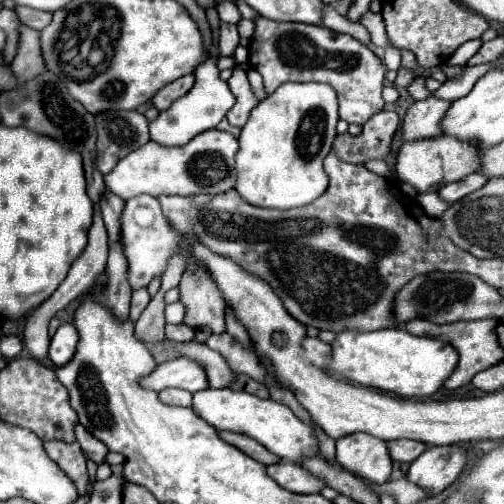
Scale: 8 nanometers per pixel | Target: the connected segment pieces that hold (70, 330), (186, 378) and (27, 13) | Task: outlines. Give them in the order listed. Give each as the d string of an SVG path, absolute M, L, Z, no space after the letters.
M63 324L49 346L49 358L53 360L53 364L59 368L63 364L67 364L75 352L77 352L77 344L79 344L79 334L75 330L73 324Z
M175 358L159 364L151 374L139 380L141 388L161 392L165 388L181 388L189 392L199 392L207 388L205 372L187 358Z
M17 6L15 12L17 12L17 16L19 16L21 22L25 22L27 26L37 28L37 30L43 30L51 22L51 14L49 12L39 12L39 10L23 8L23 6Z

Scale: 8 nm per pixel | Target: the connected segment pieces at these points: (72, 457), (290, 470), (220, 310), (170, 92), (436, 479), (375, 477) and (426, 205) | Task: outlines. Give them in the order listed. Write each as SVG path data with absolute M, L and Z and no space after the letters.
M45 440L45 452L75 482L79 494L83 496L85 494L85 484L87 484L89 476L87 476L85 456L83 456L83 450L81 450L79 442L67 444L63 440Z
M277 462L267 466L267 474L281 484L285 490L295 492L295 494L317 494L321 492L327 484L319 476L311 476L309 470L305 470L299 464L293 462Z
M183 274L179 282L179 302L185 306L185 324L191 328L207 326L213 334L225 332L225 302L205 274Z
M193 74L181 76L181 78L175 80L175 82L169 82L167 86L163 86L163 88L153 96L153 100L151 100L153 106L155 106L157 110L167 110L173 100L177 100L179 96L183 96L183 94L187 94L187 92L191 90L193 82L195 82L195 76L193 76Z
M459 444L449 446L429 446L409 468L407 478L431 494L439 494L467 466L467 448Z
M347 434L337 440L337 462L349 472L383 484L391 476L387 442L371 434Z
M438 192L419 194L417 200L424 212L432 217L440 216L449 207L449 204L439 198Z

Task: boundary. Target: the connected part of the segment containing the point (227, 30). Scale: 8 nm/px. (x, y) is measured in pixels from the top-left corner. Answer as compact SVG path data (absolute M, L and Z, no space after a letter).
M221 22L219 24L219 50L221 56L233 56L233 50L239 44L239 34L237 34L237 26Z

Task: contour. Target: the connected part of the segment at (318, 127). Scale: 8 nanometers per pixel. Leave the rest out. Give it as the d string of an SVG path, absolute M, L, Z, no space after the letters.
M285 82L273 94L265 96L249 114L247 124L241 128L237 170L239 184L235 190L251 204L263 208L297 208L319 198L327 190L327 174L323 172L323 160L331 152L333 138L337 136L337 92L329 84L321 82Z

